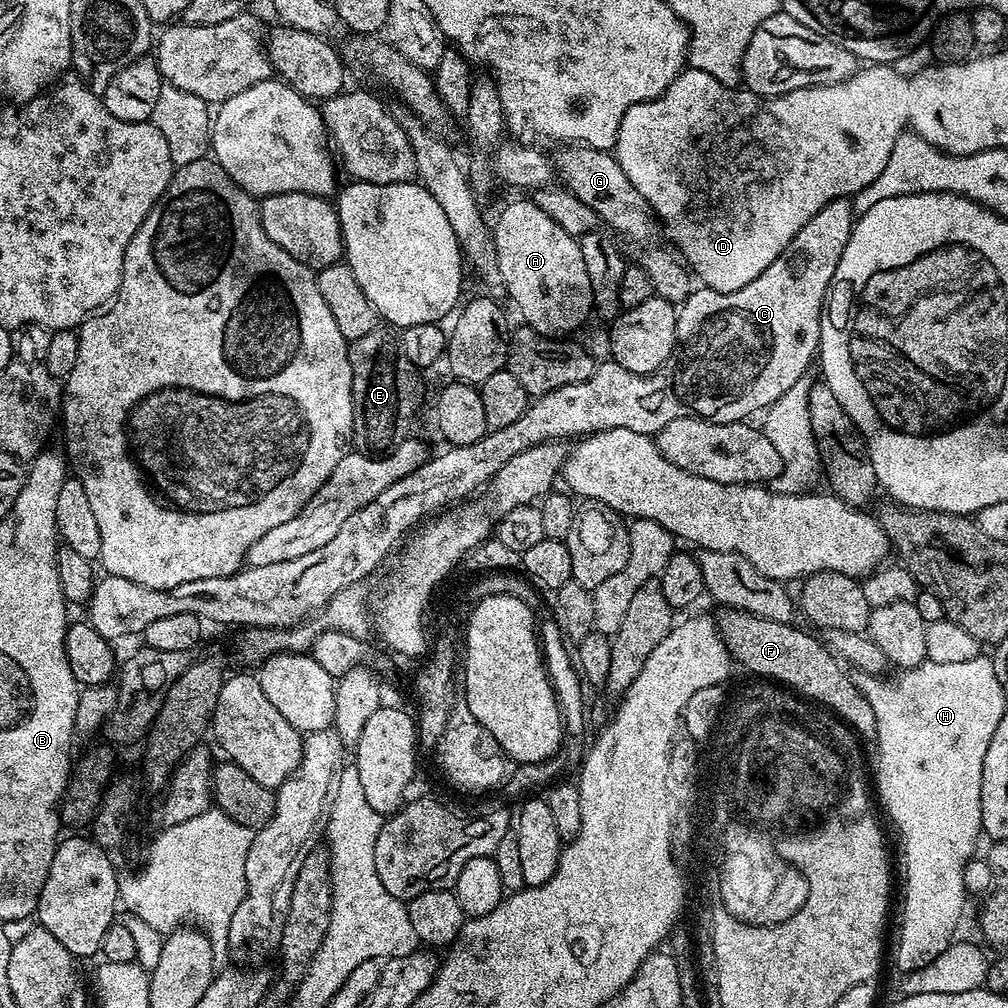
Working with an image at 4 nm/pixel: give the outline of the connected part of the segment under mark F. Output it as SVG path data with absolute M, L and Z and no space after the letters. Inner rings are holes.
M724 610L721 611L721 616L718 616L718 627L720 629L720 636L724 639L724 644L728 648L728 654L732 657L733 661L737 665L740 664L744 668L749 668L750 671L753 672L753 677L756 678L763 678L765 681L768 682L775 682L777 685L783 686L785 689L791 690L793 693L799 694L803 699L819 706L822 708L827 708L829 712L832 713L833 716L840 717L841 720L844 721L845 724L848 725L849 728L852 729L853 732L856 733L857 737L861 741L864 742L872 742L876 739L876 719L874 718L874 710L870 707L870 702L866 702L866 698L864 695L860 693L860 686L859 683L855 679L851 680L848 677L848 672L843 663L838 659L835 652L832 651L831 648L828 647L827 644L824 643L823 639L819 635L811 636L808 632L803 632L802 629L796 628L797 625L795 623L790 624L783 624L782 622L774 622L773 620L767 620L766 618L758 618L754 614L750 614L749 612L738 612L735 610Z

